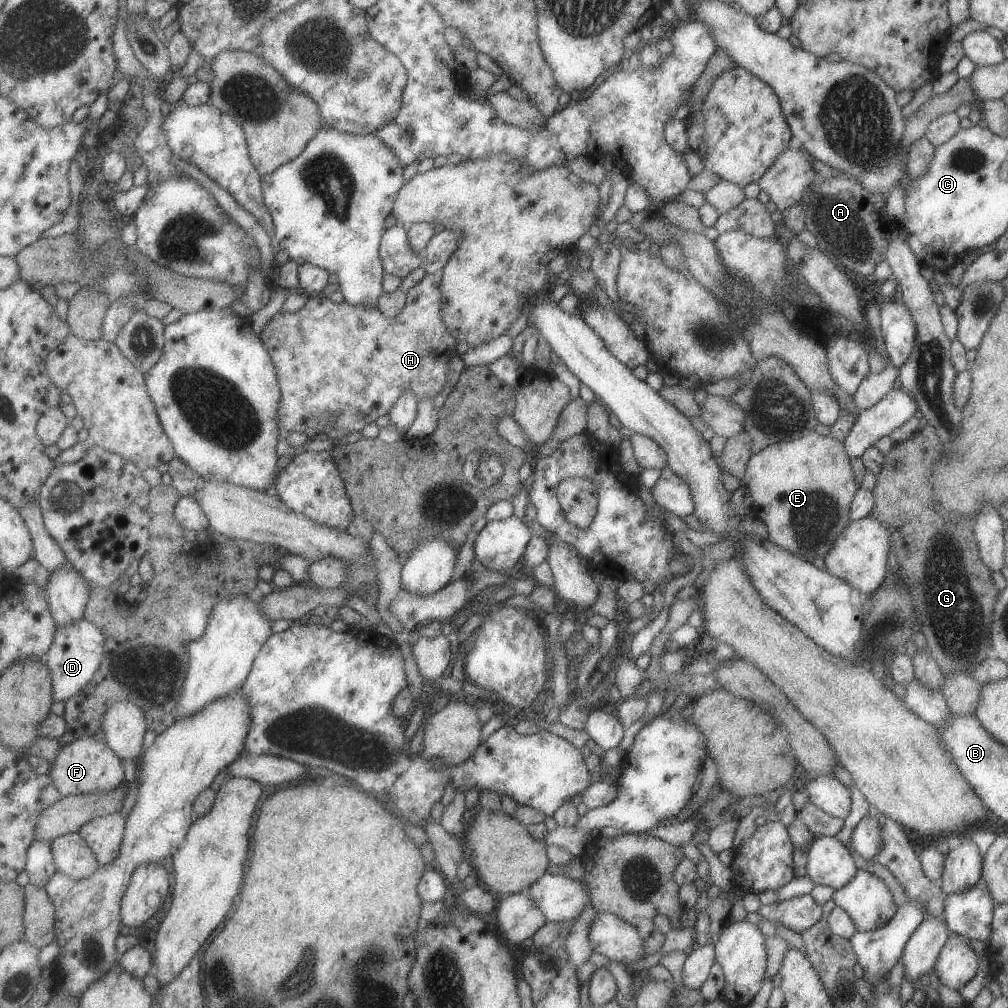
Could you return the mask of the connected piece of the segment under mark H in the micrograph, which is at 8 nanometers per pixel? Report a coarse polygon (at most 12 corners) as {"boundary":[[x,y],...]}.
{"boundary":[[441,273],[389,318],[310,296],[260,334],[279,424],[354,444],[434,398],[457,338]]}

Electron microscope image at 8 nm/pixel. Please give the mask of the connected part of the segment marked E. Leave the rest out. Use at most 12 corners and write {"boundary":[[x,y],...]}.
{"boundary":[[815,432],[753,454],[741,482],[767,540],[807,562],[860,487]]}

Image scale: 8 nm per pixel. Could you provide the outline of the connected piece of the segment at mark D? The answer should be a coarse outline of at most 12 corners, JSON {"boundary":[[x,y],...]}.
{"boundary":[[89,620],[58,626],[45,659],[54,700],[92,682],[107,638]]}

